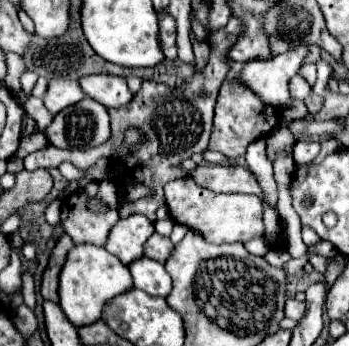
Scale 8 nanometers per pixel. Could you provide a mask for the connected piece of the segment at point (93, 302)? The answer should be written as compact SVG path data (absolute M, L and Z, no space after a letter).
M75 245L67 255L65 267L59 277L59 305L73 325L85 327L87 323L95 323L101 319L101 311L107 301L129 291L131 287L133 279L129 267L115 259L115 255L111 255L105 247Z

